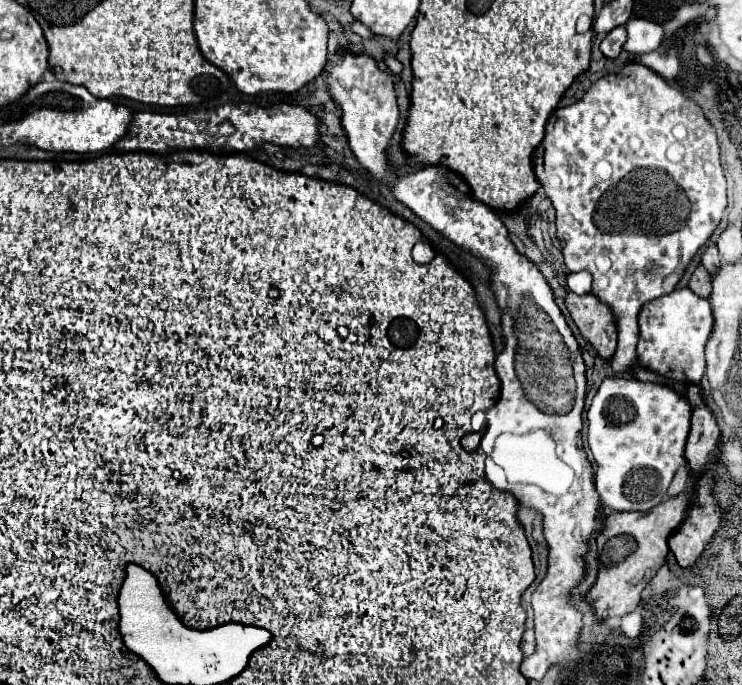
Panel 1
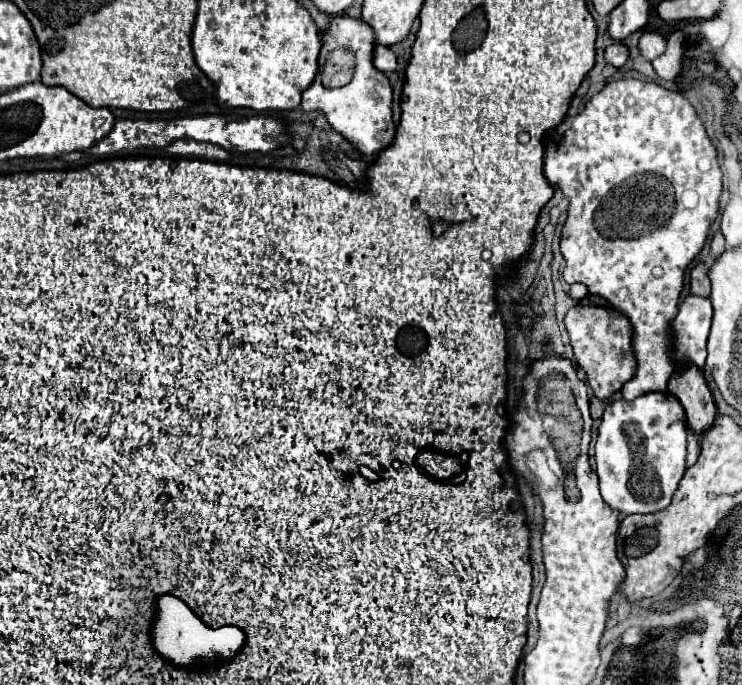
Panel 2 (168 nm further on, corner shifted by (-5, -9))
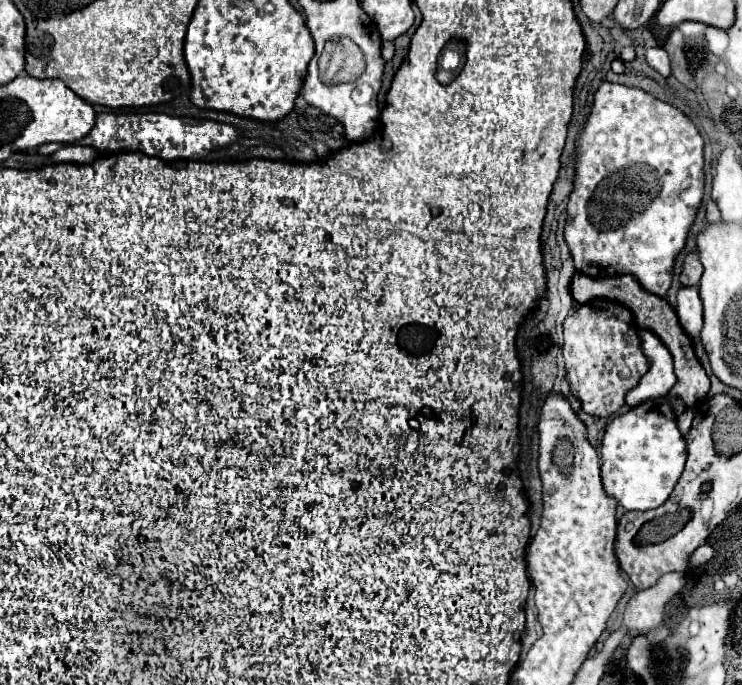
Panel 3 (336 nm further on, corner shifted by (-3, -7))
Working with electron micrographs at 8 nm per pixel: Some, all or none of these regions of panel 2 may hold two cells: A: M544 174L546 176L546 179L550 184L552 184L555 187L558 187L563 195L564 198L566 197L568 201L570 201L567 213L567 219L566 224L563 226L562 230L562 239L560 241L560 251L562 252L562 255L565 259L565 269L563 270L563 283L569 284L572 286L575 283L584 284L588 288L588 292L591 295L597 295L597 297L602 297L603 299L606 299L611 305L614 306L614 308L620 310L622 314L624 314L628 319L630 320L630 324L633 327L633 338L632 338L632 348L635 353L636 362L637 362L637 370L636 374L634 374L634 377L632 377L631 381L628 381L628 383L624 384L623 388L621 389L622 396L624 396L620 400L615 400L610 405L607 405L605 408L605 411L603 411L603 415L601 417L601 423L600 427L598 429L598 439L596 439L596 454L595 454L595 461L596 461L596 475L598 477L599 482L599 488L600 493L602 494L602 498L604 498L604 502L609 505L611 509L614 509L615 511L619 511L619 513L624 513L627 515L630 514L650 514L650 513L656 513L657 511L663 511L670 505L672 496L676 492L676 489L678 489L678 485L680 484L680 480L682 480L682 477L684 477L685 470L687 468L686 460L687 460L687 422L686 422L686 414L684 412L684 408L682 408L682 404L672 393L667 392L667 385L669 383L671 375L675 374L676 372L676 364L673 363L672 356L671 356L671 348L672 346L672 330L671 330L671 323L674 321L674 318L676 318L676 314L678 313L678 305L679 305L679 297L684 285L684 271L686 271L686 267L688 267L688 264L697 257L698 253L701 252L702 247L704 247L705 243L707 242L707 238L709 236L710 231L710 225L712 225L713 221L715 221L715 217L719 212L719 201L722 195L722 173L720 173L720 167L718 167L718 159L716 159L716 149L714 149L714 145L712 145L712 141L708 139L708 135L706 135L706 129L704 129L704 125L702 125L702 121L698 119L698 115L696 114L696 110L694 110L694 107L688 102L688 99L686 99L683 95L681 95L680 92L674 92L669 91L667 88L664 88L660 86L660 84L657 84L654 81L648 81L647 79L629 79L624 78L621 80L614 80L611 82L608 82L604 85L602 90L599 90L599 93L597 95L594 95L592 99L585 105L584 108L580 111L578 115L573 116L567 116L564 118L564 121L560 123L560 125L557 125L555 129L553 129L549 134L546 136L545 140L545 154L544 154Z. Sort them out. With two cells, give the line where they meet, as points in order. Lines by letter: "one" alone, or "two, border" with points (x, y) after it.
A: two, border (666, 392), (650, 391), (633, 399), (623, 398)

